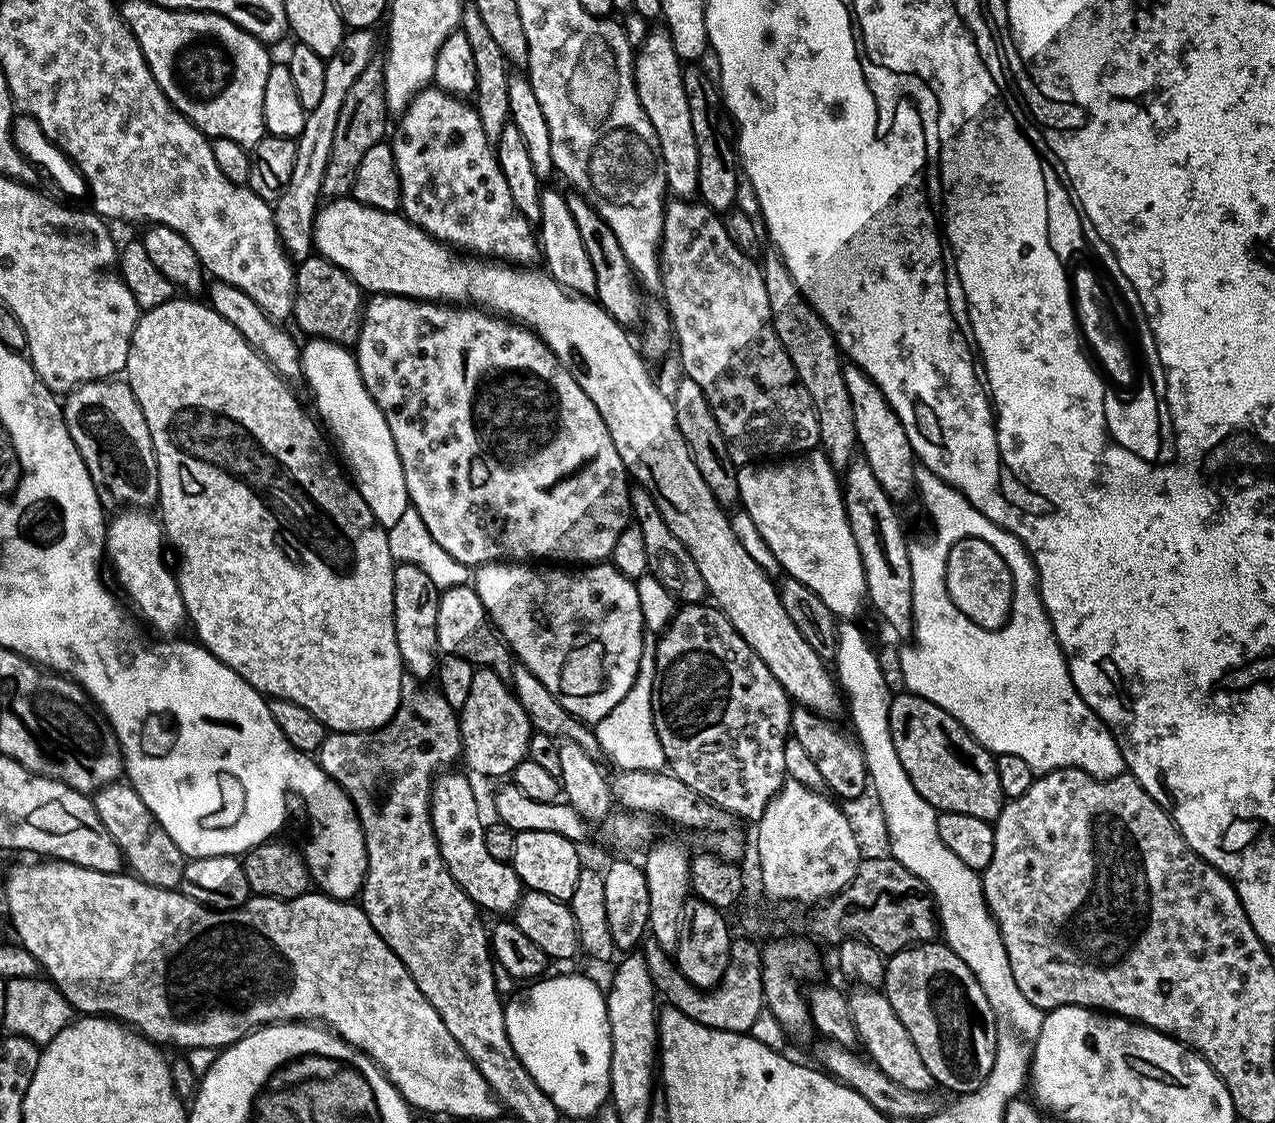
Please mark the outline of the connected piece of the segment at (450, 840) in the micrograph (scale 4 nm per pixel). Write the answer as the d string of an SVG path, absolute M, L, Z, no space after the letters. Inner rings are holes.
M456 770L441 771L432 782L432 825L442 858L454 882L462 886L462 890L475 902L477 908L485 913L511 913L522 895L518 874L511 863L493 858L486 850L486 820L480 817L476 792L463 771L452 771Z

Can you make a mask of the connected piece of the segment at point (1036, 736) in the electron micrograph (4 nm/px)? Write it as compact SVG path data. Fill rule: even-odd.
M917 467L915 491L918 496L920 492L920 500L932 519L932 537L924 541L913 539L908 545L912 579L912 626L916 644L900 652L903 687L915 696L942 706L942 710L949 712L989 752L1018 754L1018 758L1023 758L1030 765L1033 773L1043 774L1059 768L1077 768L1099 780L1125 775L1122 750L1112 737L1112 729L1102 723L1093 708L1086 706L1070 678L1064 651L1060 649L1048 612L1040 600L1036 567L1032 565L1032 558L1024 549L1023 542L1014 534L990 522L990 518L979 512L959 490L952 488L928 468ZM969 534L994 539L1015 564L1018 586L1014 588L1012 617L1003 628L993 630L970 622L966 614L957 612L946 590L944 575L950 546L954 546L959 537Z

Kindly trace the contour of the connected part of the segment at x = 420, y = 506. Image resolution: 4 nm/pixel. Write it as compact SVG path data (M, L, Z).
M372 294L367 297L362 309L354 355L370 398L374 398L378 410L382 410L386 426L390 426L390 438L394 438L394 446L402 462L402 474L406 478L408 503L418 510L418 518L426 522L426 530L430 530L434 542L438 542L450 558L458 558L458 562L469 566L479 566L493 562L540 562L536 560L543 556L548 562L584 560L580 562L589 565L611 557L618 536L630 523L630 477L622 458L618 458L618 450L614 450L610 430L606 430L606 422L602 422L602 414L598 414L594 402L586 398L586 390L578 386L568 367L531 328L507 318L497 318L475 306L453 306L447 302L412 300L409 296Z

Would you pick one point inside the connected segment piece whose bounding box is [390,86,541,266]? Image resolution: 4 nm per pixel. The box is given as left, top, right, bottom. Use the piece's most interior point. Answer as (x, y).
(451, 185)

